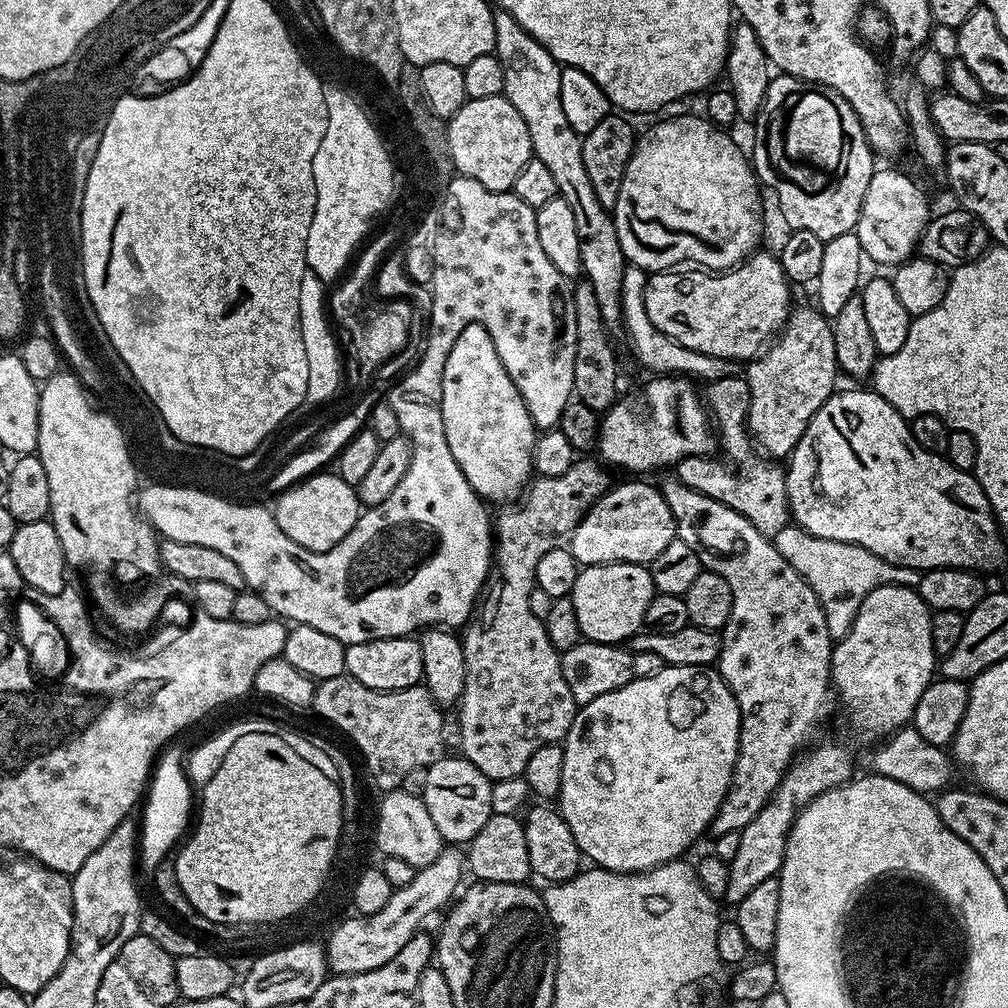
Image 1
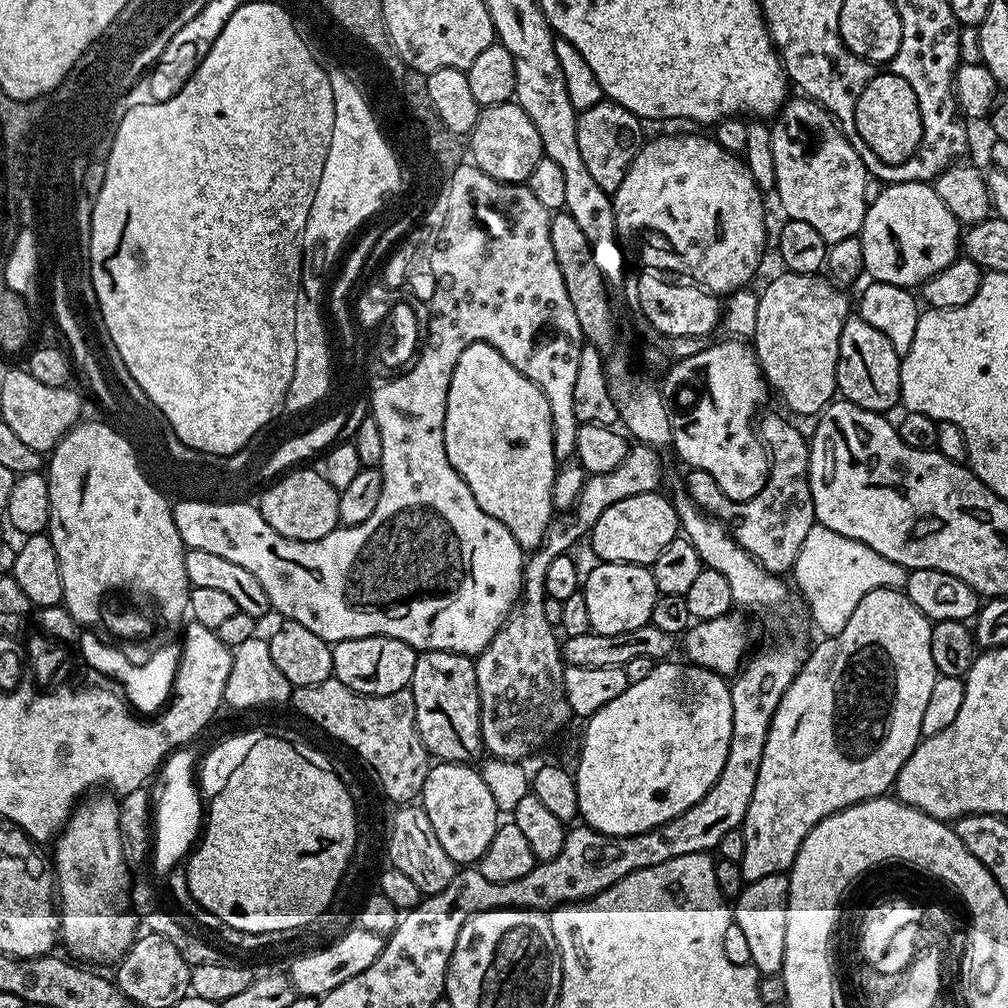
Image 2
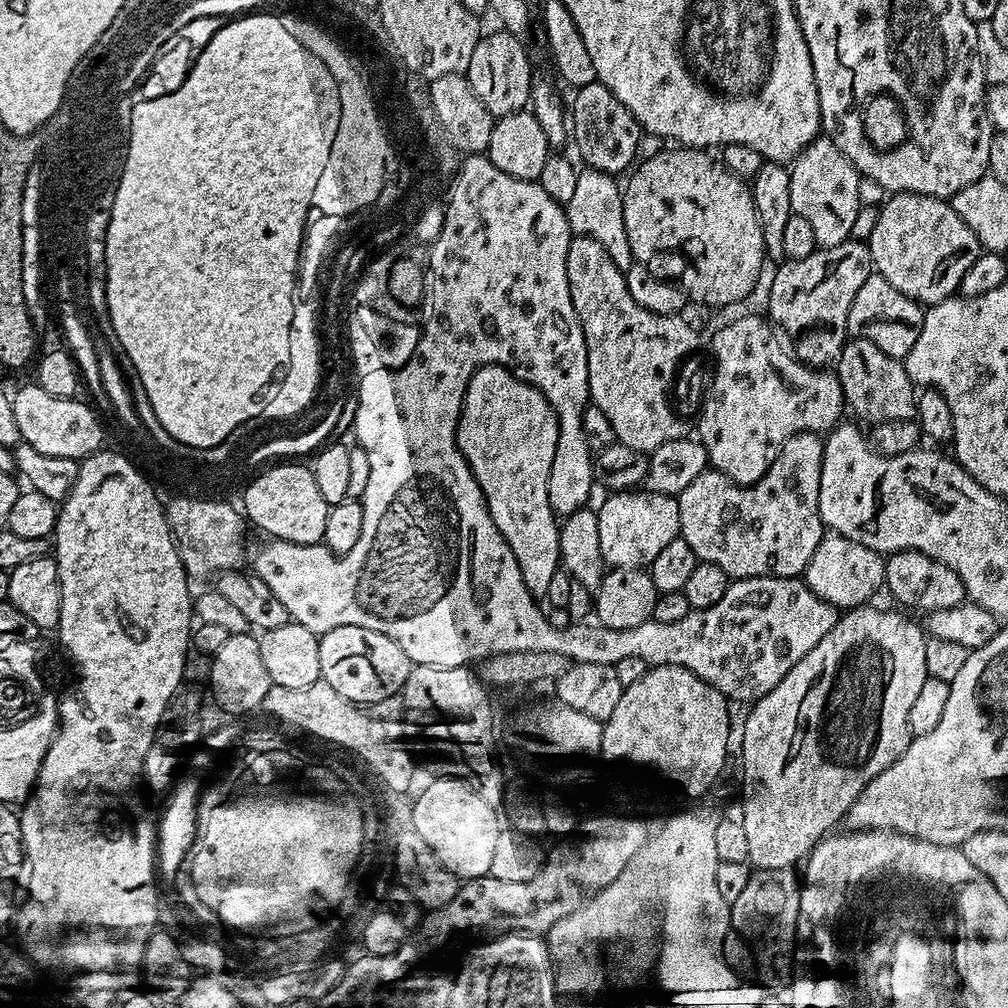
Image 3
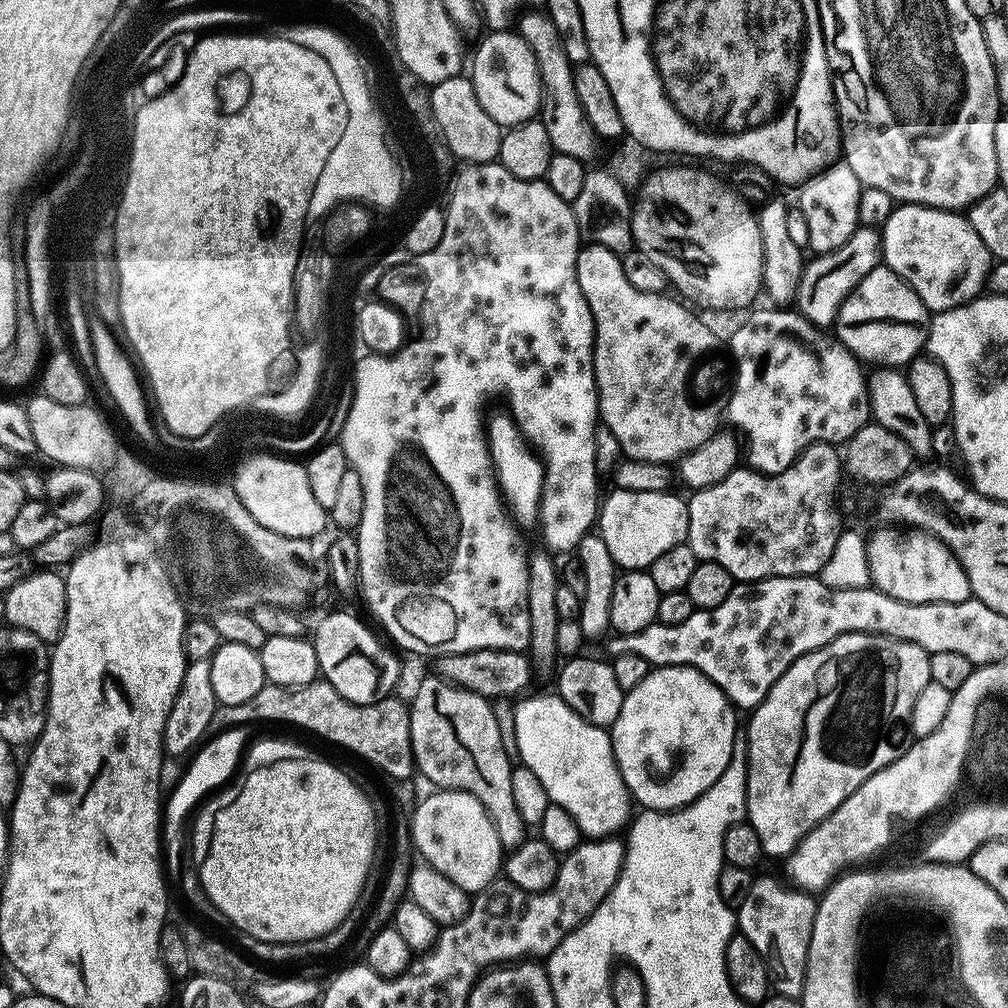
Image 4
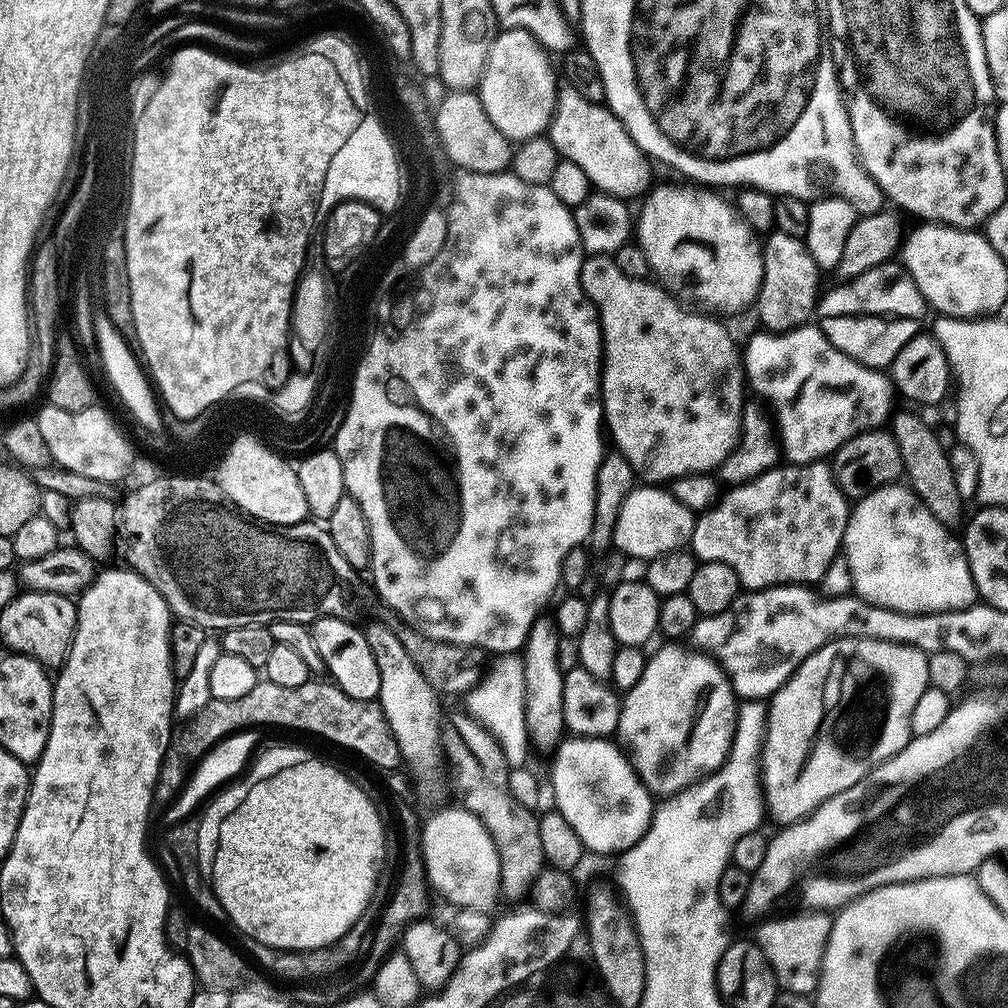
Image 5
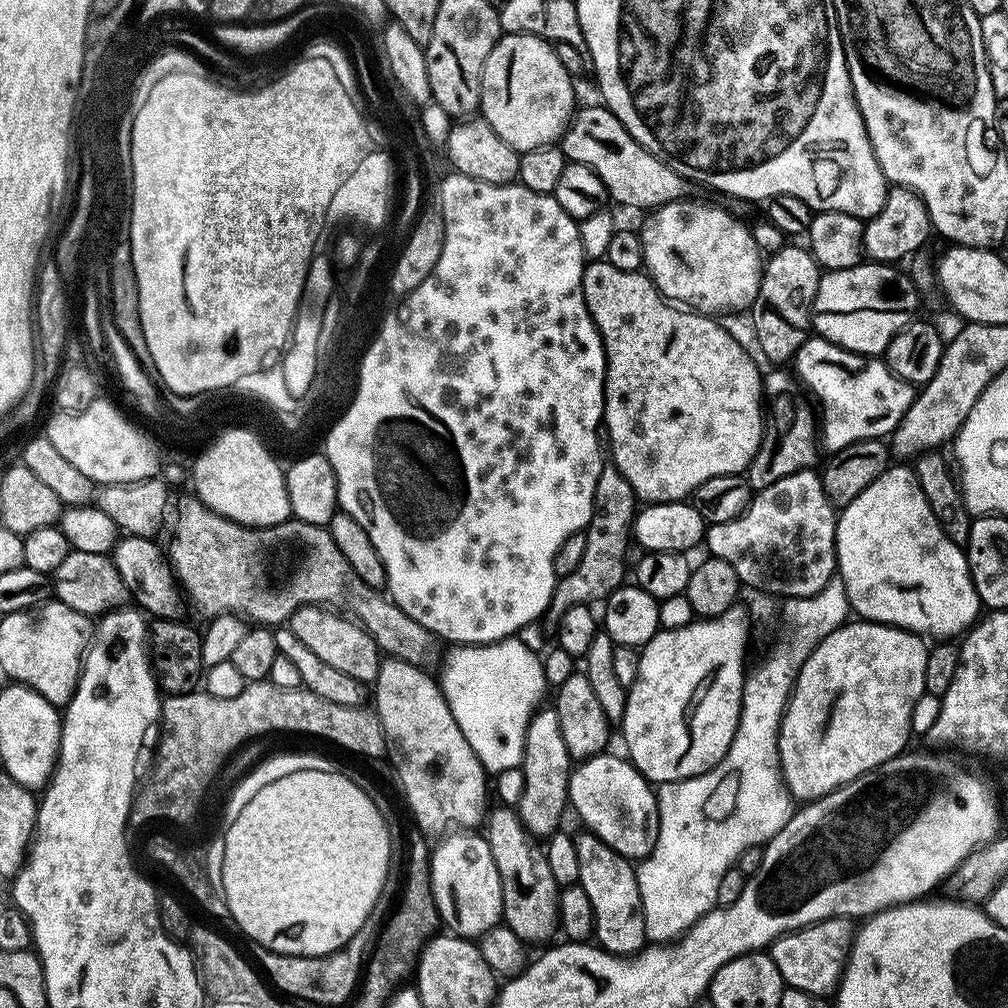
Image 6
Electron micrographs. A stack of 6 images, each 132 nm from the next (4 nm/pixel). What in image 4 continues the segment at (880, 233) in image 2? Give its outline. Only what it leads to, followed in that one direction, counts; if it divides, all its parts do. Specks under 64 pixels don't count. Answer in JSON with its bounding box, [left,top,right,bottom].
[882,203,994,313]

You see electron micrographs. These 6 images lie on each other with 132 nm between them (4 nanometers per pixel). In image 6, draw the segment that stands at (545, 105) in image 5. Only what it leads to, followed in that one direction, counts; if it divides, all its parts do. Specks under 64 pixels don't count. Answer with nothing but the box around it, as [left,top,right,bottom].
[480,34,577,154]

